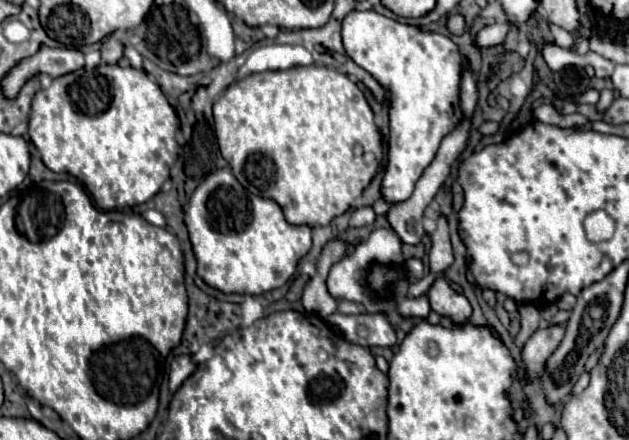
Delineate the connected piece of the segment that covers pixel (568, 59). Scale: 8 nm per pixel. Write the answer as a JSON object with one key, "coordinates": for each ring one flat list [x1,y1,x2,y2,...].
{"coordinates":[[547,44,543,48,543,56,545,56,545,62,547,66,553,72,563,70,565,66,587,66,589,60,591,60,591,54,587,56,579,56,577,52,573,50,565,50,557,44]]}

